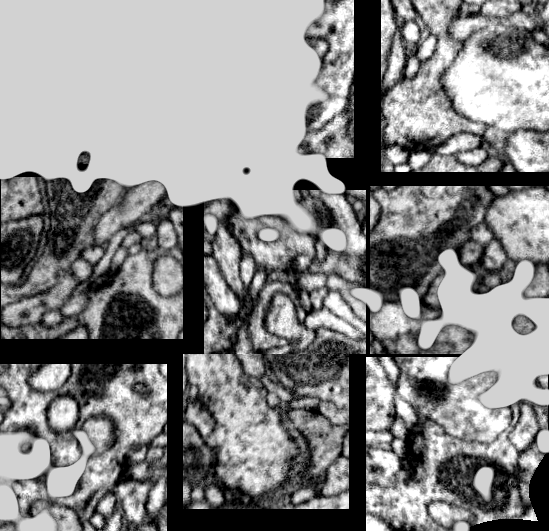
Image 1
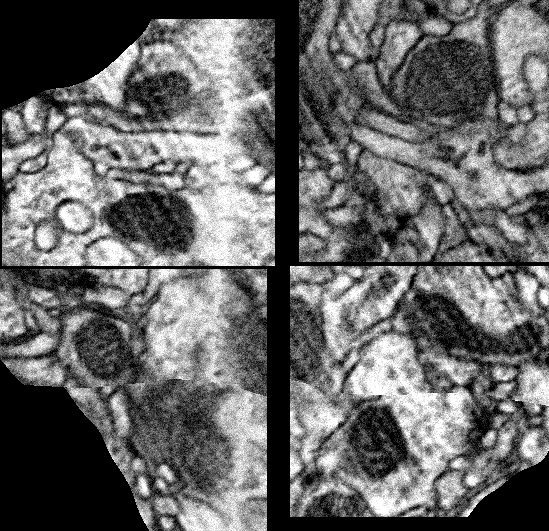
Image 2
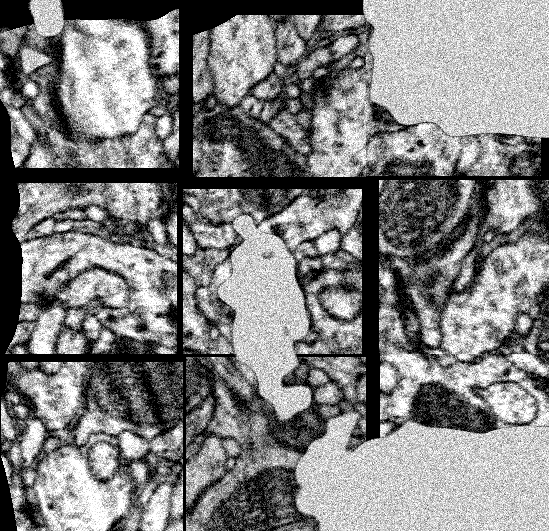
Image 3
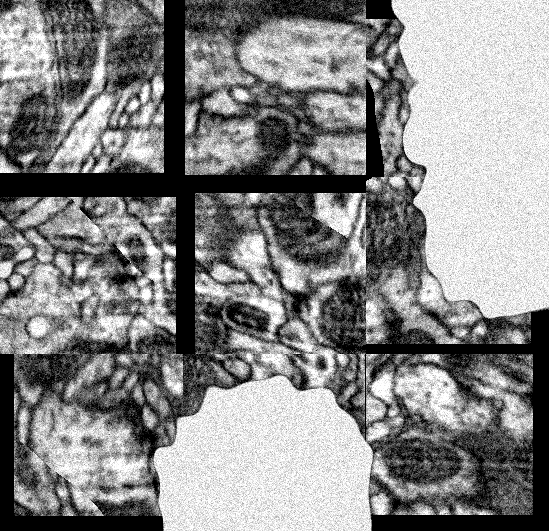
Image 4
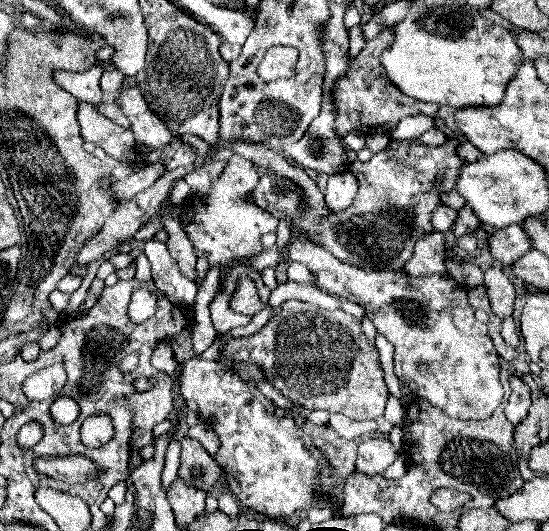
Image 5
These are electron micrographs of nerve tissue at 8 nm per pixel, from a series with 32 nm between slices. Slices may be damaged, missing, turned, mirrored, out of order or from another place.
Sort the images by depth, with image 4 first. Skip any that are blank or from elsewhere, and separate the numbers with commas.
4, 2, 3, 1, 5

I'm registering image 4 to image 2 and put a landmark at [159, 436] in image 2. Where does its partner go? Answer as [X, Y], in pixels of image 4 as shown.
[517, 493]

